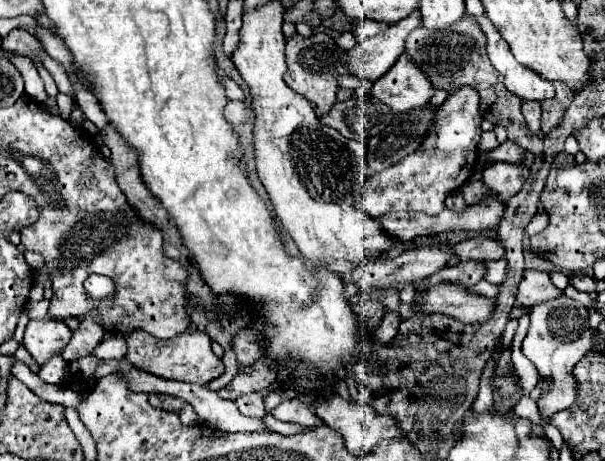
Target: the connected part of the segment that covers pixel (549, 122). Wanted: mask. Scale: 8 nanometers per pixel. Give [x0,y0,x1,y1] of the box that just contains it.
[542,82,574,134]

